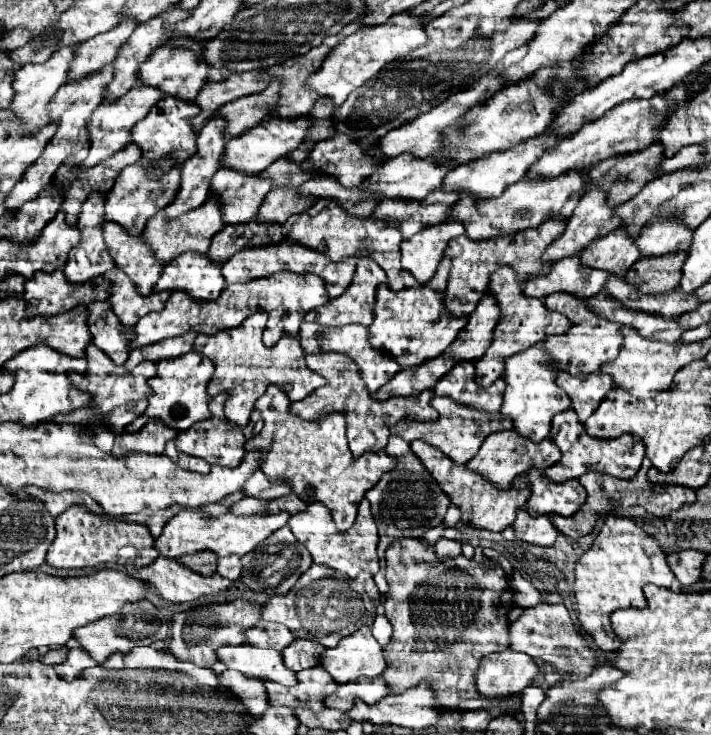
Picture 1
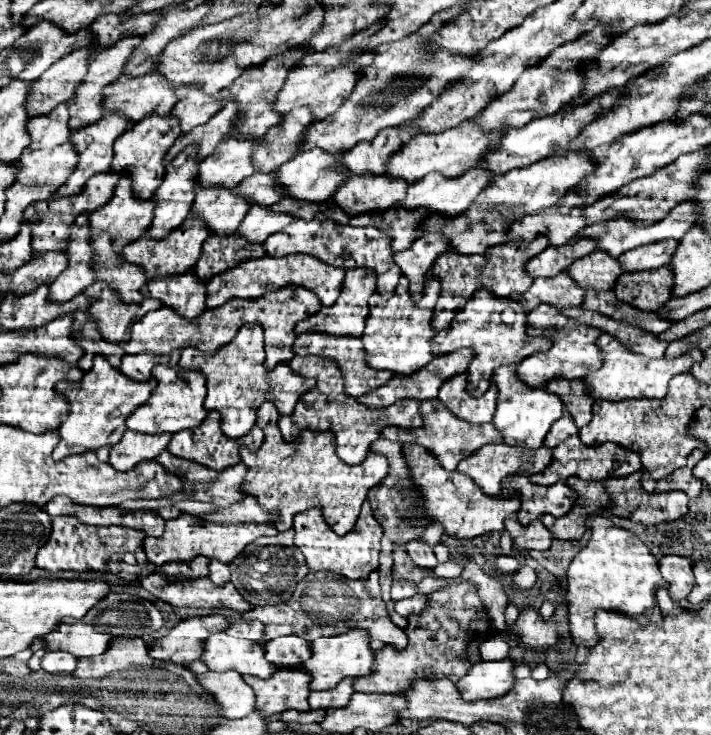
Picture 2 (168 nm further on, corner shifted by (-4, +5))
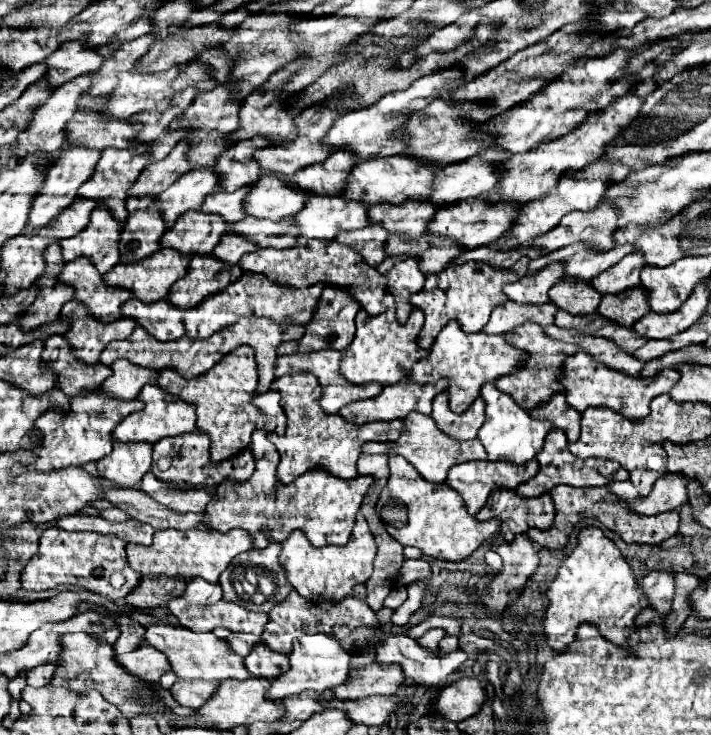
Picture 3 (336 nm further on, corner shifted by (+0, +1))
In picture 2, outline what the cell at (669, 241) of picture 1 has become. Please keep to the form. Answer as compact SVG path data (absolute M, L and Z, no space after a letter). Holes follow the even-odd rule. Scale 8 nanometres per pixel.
M659 241L655 245L643 245L639 249L631 249L623 253L617 261L623 273L637 273L637 271L651 271L667 265L667 257L675 253L677 241Z

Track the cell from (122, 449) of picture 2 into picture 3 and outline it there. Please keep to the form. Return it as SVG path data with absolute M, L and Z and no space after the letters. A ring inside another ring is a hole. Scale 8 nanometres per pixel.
M121 441L113 443L115 449L111 455L103 457L103 461L97 461L97 471L103 479L109 479L117 487L135 489L143 475L151 469L151 443L129 443L123 445Z

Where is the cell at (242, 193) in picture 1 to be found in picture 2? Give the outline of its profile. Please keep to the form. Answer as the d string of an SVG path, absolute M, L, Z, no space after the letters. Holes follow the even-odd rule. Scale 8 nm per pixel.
M199 189L191 217L201 219L213 235L233 235L239 221L247 215L247 201L239 201L231 189Z

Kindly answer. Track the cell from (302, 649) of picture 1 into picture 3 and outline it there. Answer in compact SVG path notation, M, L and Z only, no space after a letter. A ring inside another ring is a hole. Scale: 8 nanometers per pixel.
M259 643L255 649L245 657L245 667L255 677L275 679L289 669L289 657L285 653L273 651L269 645Z

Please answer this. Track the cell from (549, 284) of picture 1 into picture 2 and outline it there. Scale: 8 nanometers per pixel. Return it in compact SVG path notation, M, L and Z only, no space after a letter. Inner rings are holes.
M561 273L559 277L555 277L555 281L533 281L533 285L519 301L523 305L523 311L529 313L539 303L549 303L559 309L579 307L581 297L583 289L579 289L575 281L567 281L567 273Z

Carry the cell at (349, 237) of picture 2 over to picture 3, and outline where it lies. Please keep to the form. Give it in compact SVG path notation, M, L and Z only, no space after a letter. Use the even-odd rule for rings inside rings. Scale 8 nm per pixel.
M313 239L305 247L291 247L291 249L265 247L265 249L243 255L239 261L239 267L243 271L263 273L265 277L269 277L277 283L287 283L287 285L295 285L295 287L307 287L313 283L345 287L351 291L351 295L361 303L361 307L369 315L381 313L381 301L383 301L383 295L387 293L387 277L383 279L383 275L377 273L375 267L363 263L363 257L361 257L361 253L357 253L357 249L343 245L335 239L329 243Z

